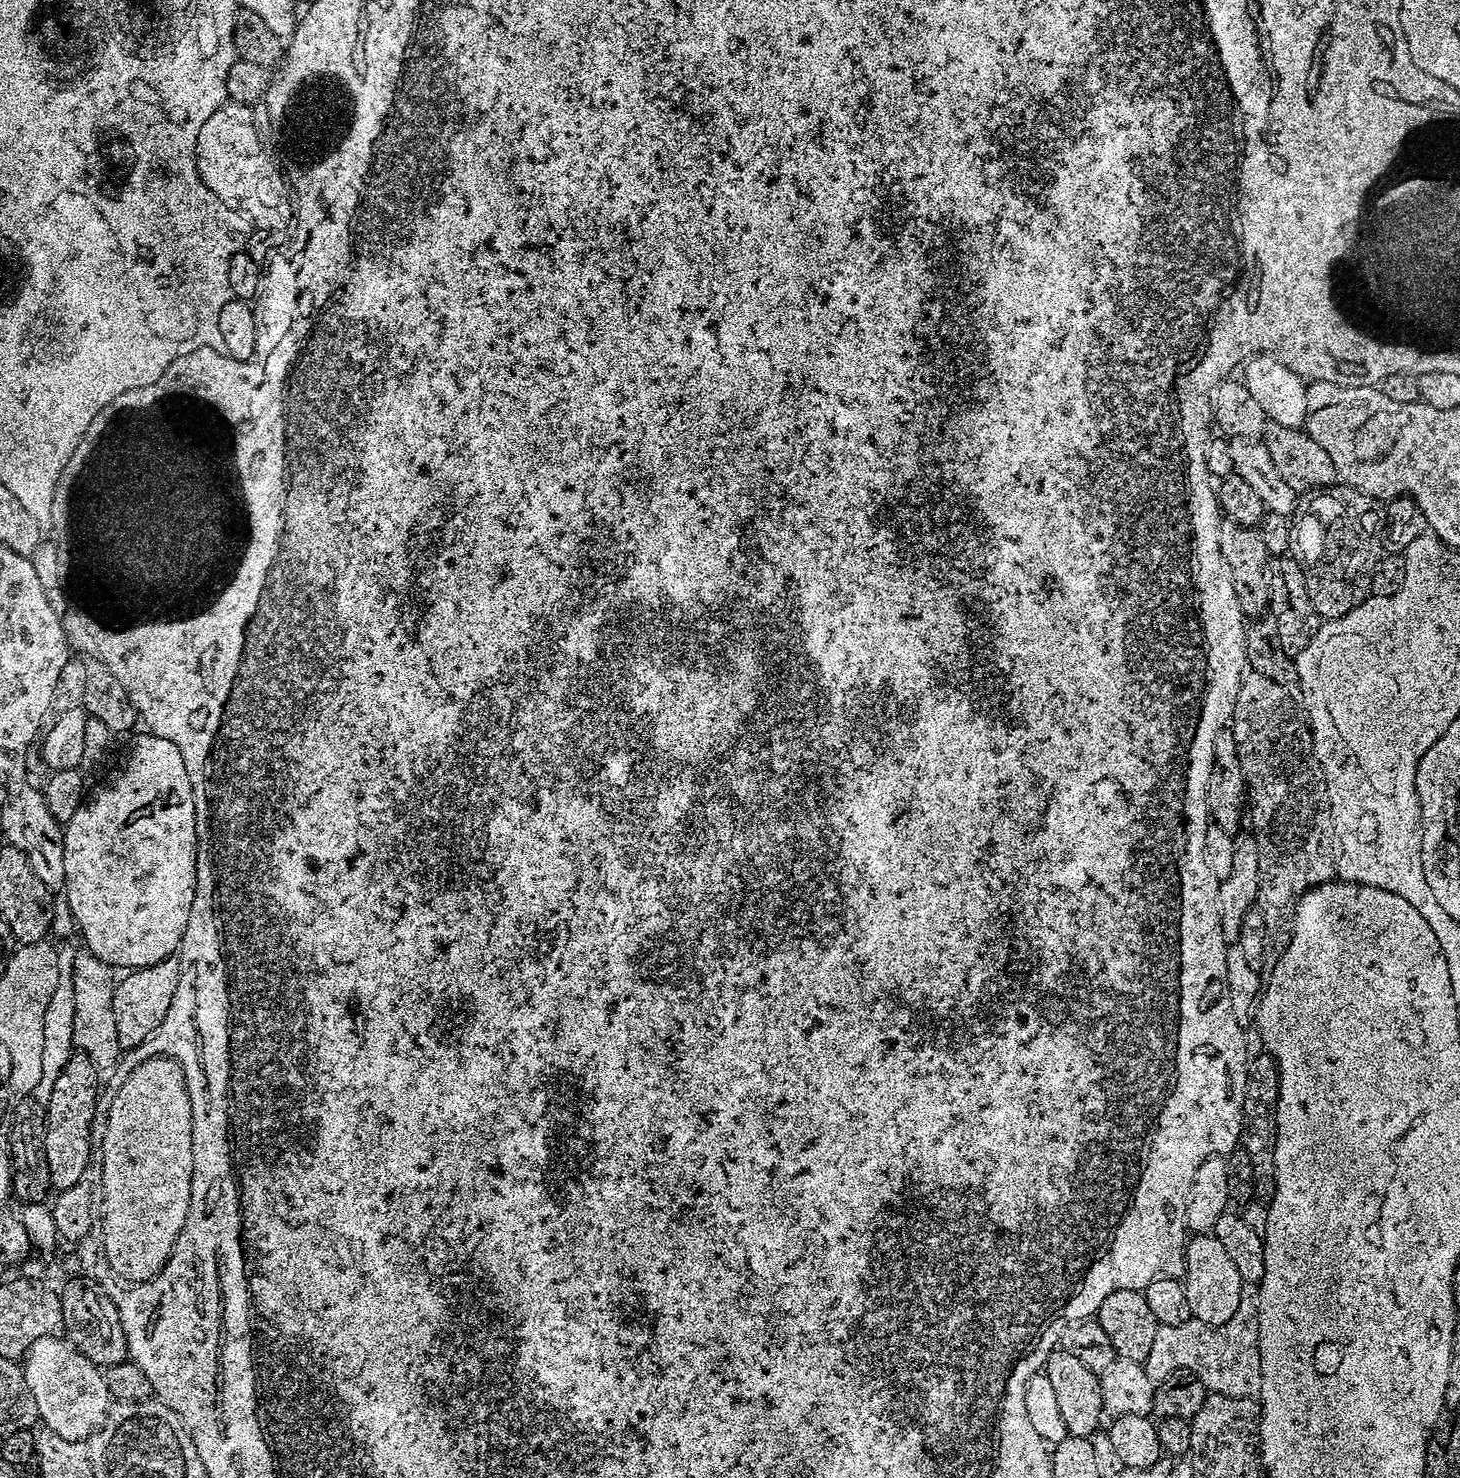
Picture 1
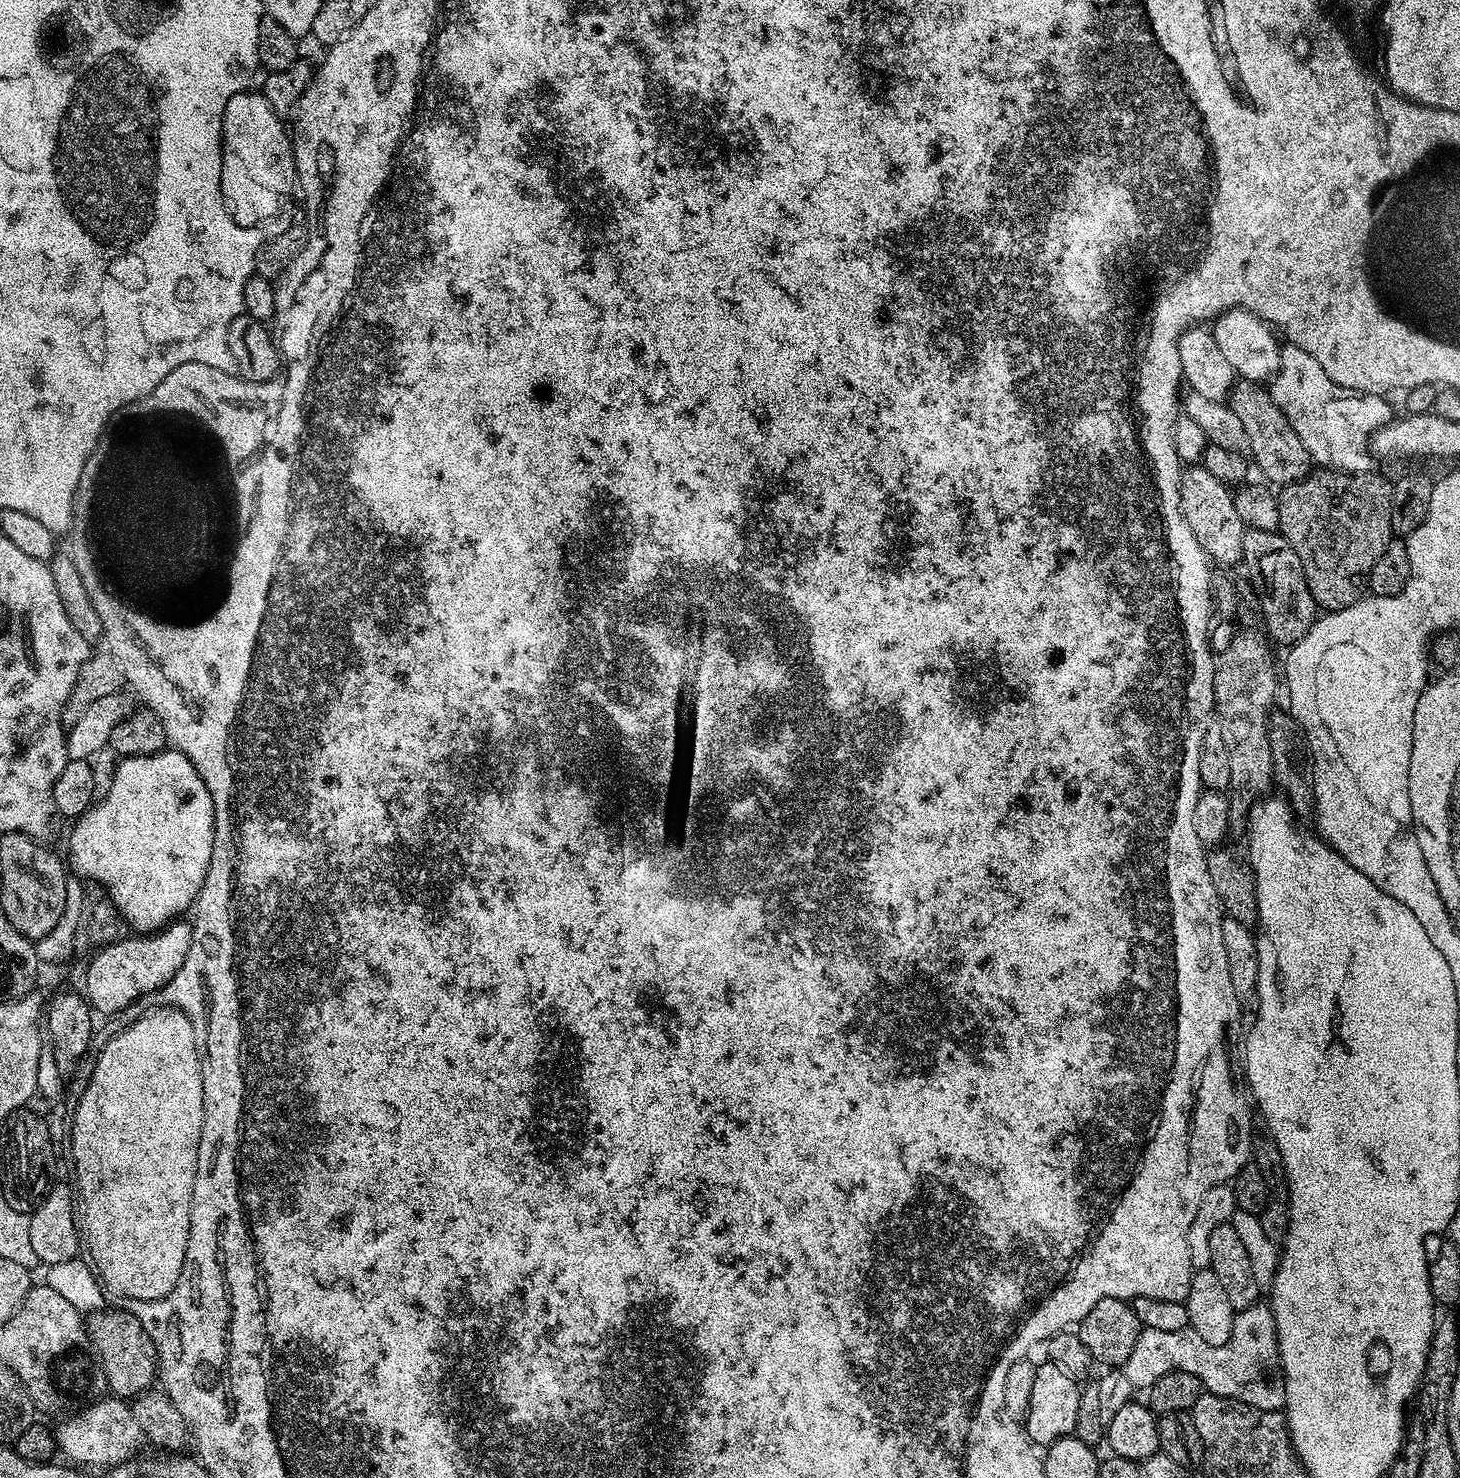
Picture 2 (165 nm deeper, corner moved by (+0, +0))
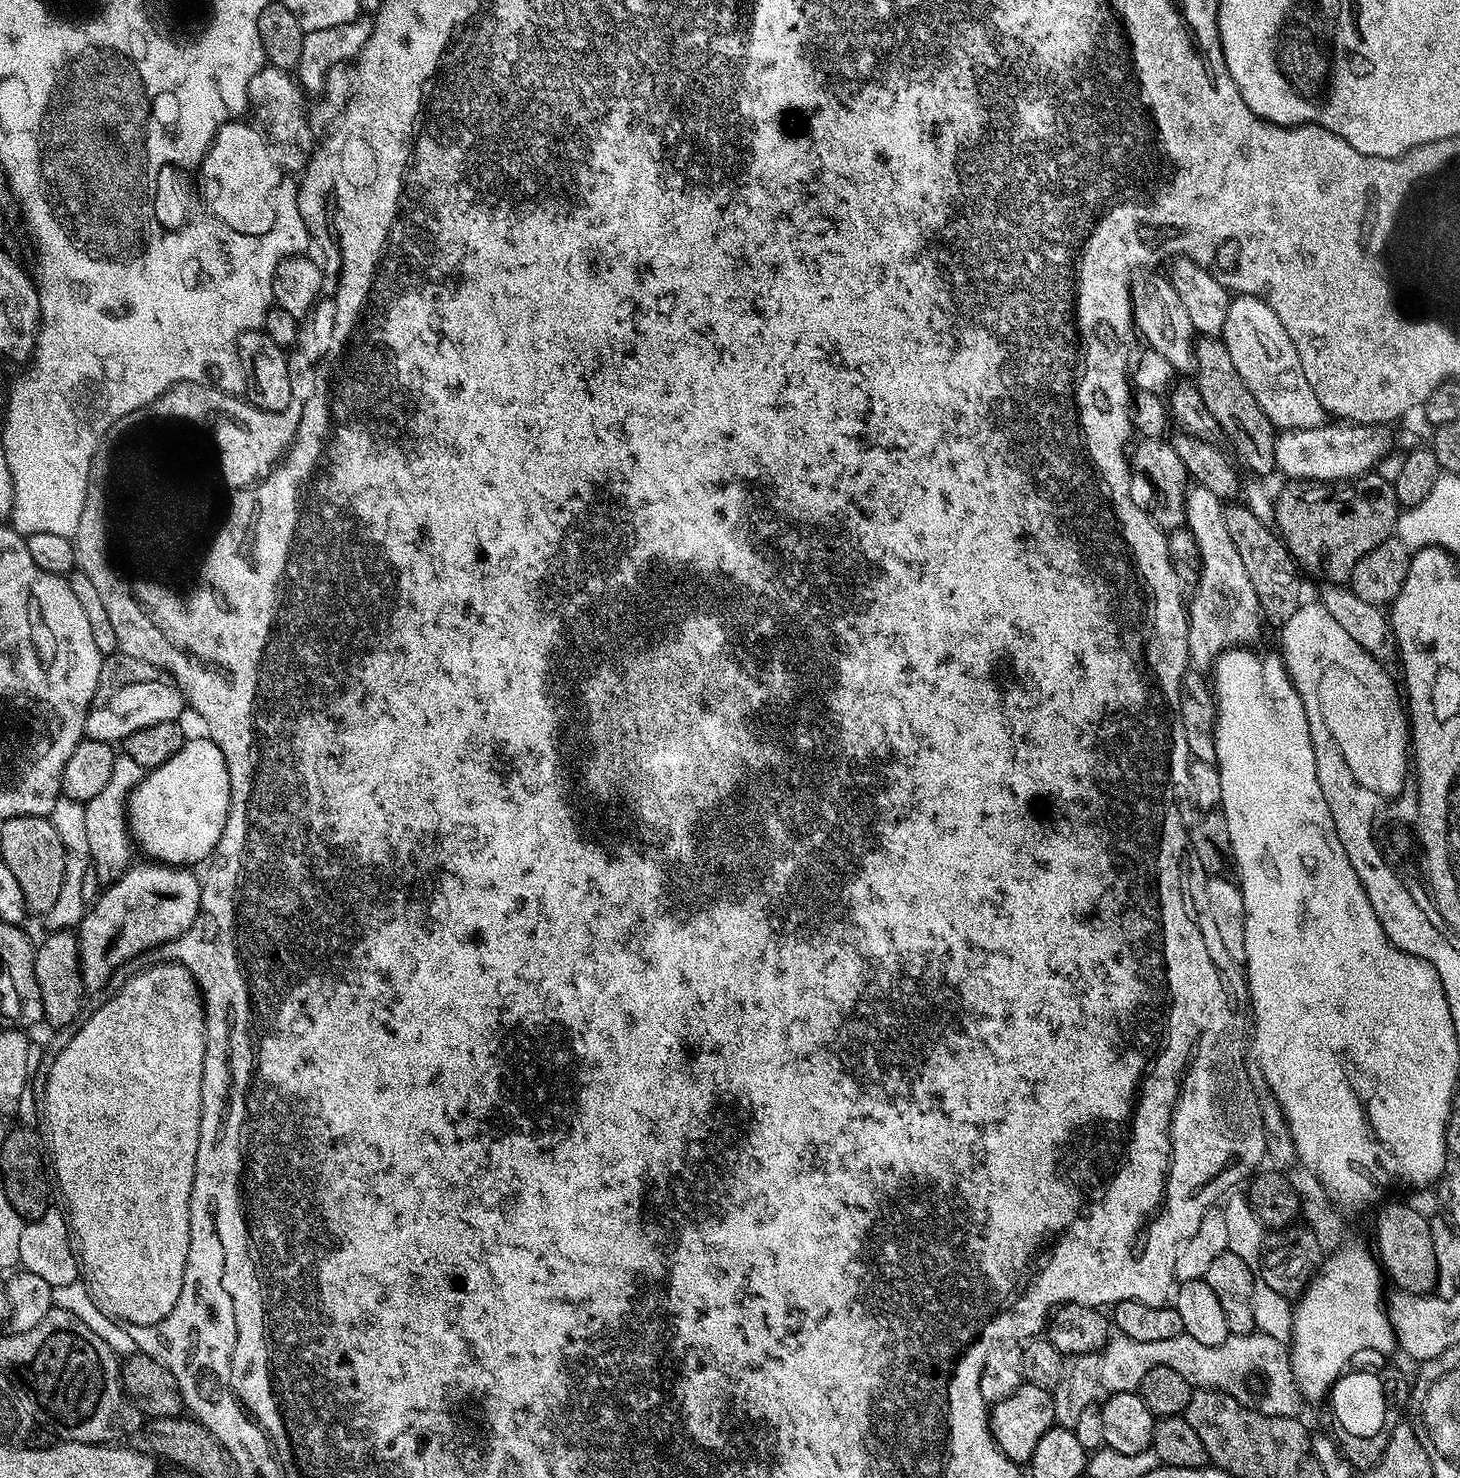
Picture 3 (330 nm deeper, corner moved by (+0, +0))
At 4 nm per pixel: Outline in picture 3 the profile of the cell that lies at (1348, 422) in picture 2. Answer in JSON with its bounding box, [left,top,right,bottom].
[1222,294,1325,430]

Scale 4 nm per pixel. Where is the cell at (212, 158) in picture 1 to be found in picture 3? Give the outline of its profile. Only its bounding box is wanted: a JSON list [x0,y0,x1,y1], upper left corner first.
[248,66,314,170]

